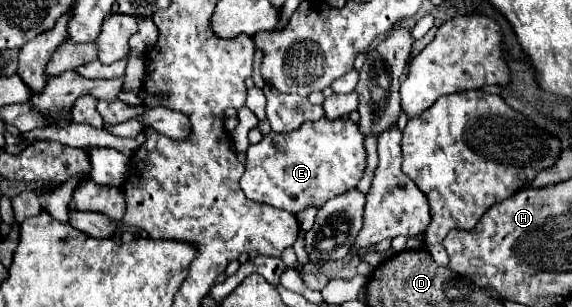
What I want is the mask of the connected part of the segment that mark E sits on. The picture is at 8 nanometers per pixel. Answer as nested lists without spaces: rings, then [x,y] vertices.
[[[319,119],[315,123],[303,123],[299,129],[291,133],[269,133],[263,137],[261,143],[249,145],[246,152],[245,171],[241,177],[241,189],[247,199],[255,203],[265,203],[283,211],[291,211],[297,215],[307,207],[323,207],[325,201],[347,193],[349,189],[357,187],[359,179],[363,177],[367,167],[367,151],[363,147],[363,133],[359,125],[351,119]]]

